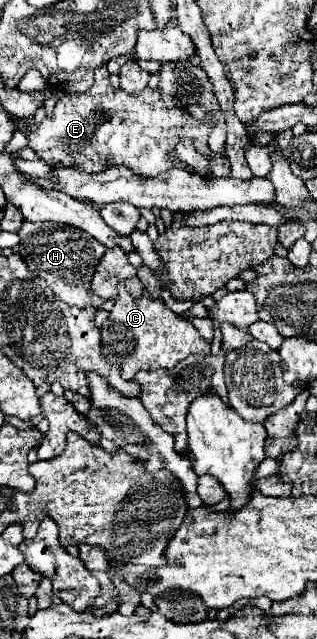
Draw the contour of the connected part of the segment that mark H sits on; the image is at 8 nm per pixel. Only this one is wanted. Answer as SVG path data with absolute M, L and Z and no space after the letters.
M24 222L20 232L20 244L18 244L18 254L26 260L28 268L44 278L48 282L48 286L52 288L52 292L62 298L66 304L84 308L84 306L94 306L98 308L104 300L100 296L94 296L94 292L90 290L90 280L92 274L96 270L98 260L102 258L102 254L106 252L106 248L94 240L88 232L82 232L78 228L70 228L70 226L62 226L62 224L32 224L32 222Z

